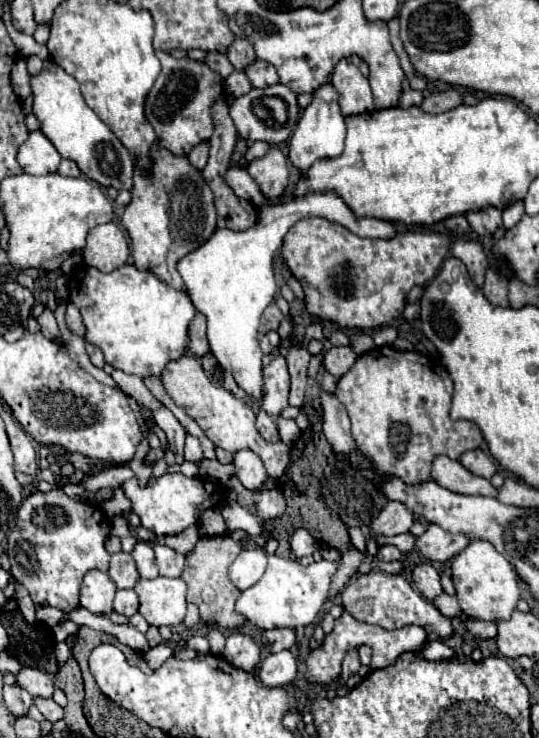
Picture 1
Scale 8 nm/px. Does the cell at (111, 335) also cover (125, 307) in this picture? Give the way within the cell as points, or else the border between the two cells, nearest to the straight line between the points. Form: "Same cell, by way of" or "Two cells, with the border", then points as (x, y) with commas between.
Same cell, by way of (121, 324)

